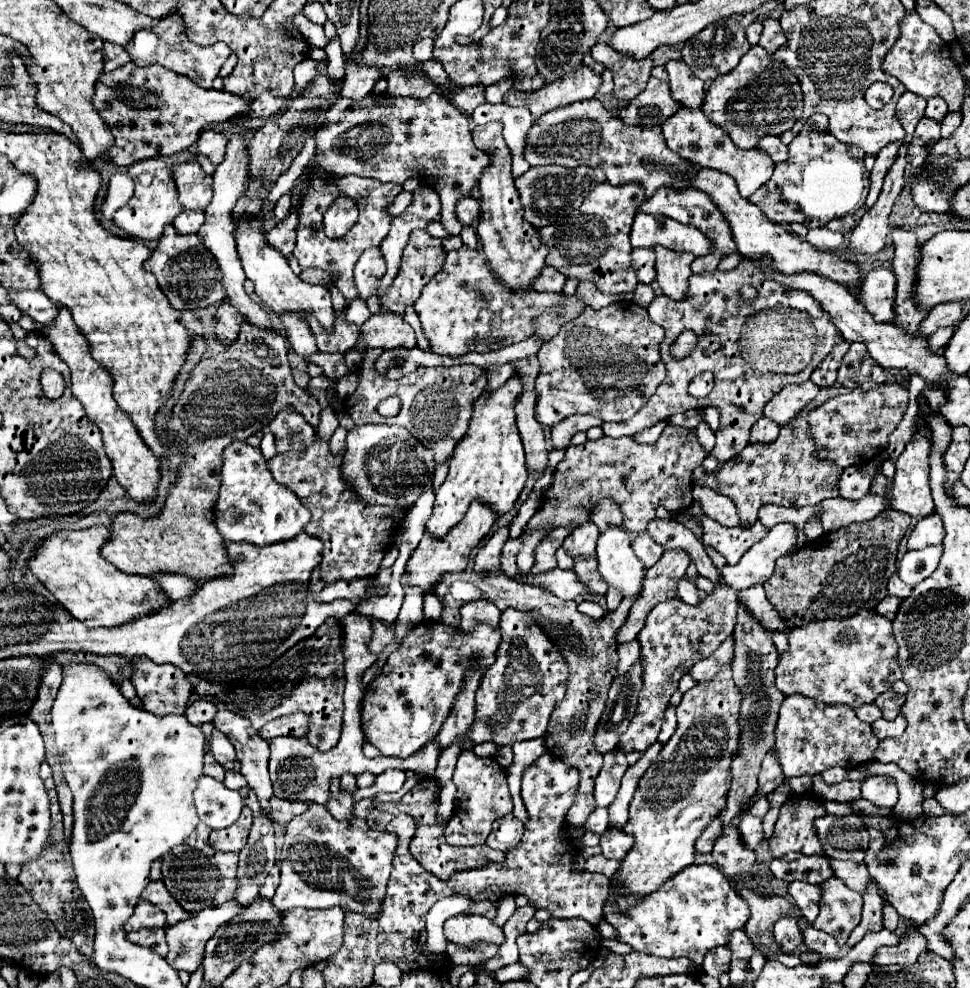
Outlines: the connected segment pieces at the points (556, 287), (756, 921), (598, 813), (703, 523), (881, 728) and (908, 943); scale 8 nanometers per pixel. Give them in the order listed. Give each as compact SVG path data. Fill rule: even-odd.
M545 266L535 278L535 284L531 286L537 292L563 292L563 284L565 284L565 276L557 268Z
M761 886L741 888L743 900L751 908L751 918L745 924L745 932L753 936L755 932L769 930L781 916L795 916L801 918L799 908L793 908L785 898L781 896L761 896Z
M595 808L595 812L589 816L587 824L583 828L575 828L575 834L573 839L577 838L581 832L595 832L595 834L601 834L605 828L609 828L609 820L607 820L607 808Z
M707 516L697 518L697 524L701 526L701 532L703 532L701 542L705 546L715 548L719 554L723 554L727 564L737 564L741 556L769 532L769 528L763 528L759 520L751 528L745 528L745 530L725 528Z
M897 716L895 720L875 720L873 724L873 734L879 738L879 740L885 740L889 736L901 736L905 732L905 726L907 726L907 720L903 716Z
M907 928L907 940L901 942L899 946L891 948L879 948L875 950L873 964L875 966L889 966L889 964L899 964L899 966L911 966L917 962L919 954L927 952L925 938L915 932L915 928Z

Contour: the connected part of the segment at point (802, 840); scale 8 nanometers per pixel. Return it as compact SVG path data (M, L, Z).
M791 796L779 810L775 832L769 838L769 850L775 858L787 852L821 854L821 842L813 820L823 816L825 808L815 796Z

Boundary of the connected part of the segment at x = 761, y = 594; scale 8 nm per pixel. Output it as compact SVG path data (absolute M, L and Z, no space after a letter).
M755 584L751 588L745 588L739 592L737 600L747 608L747 612L767 630L767 632L789 632L789 624L779 612L769 604L765 590L761 584Z

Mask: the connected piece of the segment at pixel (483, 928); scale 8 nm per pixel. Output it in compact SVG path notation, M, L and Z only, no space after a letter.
M453 916L445 922L445 938L457 946L473 946L479 942L493 942L501 946L505 942L503 930L485 916Z

